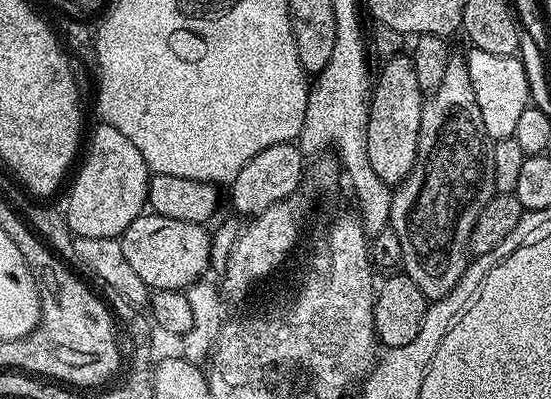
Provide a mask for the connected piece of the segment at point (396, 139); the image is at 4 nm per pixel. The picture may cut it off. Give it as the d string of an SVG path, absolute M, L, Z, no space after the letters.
M410 55L391 56L380 72L378 69L367 110L367 153L369 166L373 166L377 178L389 186L399 184L407 177L409 170L413 170L424 99L425 92L417 82Z

